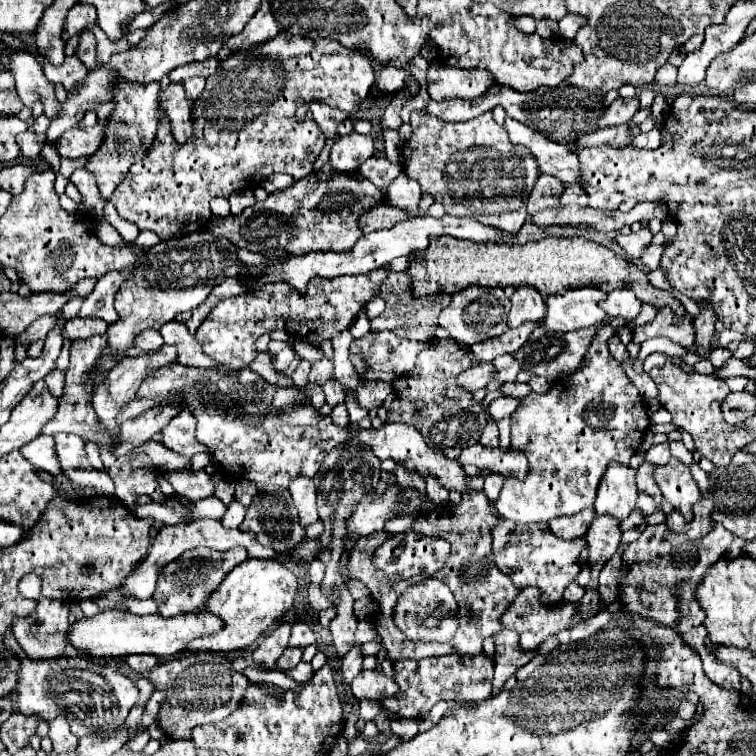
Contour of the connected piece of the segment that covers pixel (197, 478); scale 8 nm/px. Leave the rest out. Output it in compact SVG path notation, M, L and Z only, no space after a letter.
M176 470L176 472L166 472L166 474L156 474L158 478L164 476L172 488L174 488L174 494L180 496L184 502L198 502L202 498L208 498L212 496L214 492L214 486L208 478L208 474L204 470Z

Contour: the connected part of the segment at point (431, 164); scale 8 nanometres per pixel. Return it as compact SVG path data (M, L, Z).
M416 110L411 113L410 126L412 138L404 142L402 158L406 174L420 184L422 194L430 194L434 202L440 202L446 208L446 214L450 216L460 216L460 218L474 216L480 218L484 226L494 226L510 234L516 234L520 230L520 226L526 220L526 198L540 172L538 164L534 162L534 156L526 148L510 144L506 128L494 122L492 112L480 114L466 122L444 122L440 118L432 118L428 114L423 114L423 111Z

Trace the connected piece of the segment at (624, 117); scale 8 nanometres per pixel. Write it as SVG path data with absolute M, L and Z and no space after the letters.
M616 98L598 118L598 128L626 124L630 122L636 110L638 110L638 98Z

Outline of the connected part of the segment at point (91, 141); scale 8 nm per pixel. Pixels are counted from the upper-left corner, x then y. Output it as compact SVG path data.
M98 124L94 128L86 128L86 130L74 128L74 130L68 130L66 134L62 134L62 138L58 138L58 146L54 146L54 148L60 158L72 158L72 160L88 158L98 150L102 136L104 136L102 124Z

